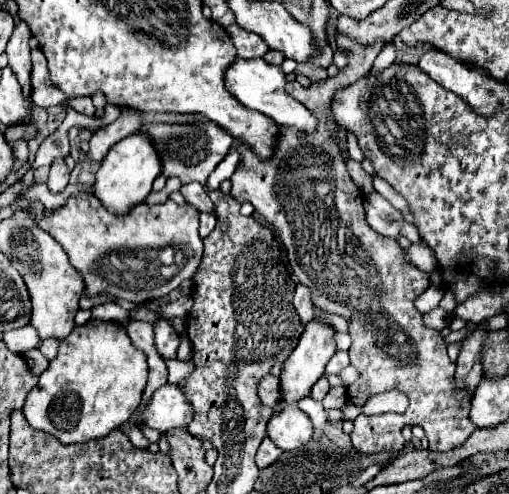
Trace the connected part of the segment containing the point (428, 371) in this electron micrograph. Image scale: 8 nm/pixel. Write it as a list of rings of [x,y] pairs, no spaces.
[[[339,34],[335,42],[337,42],[337,48],[345,52],[345,58],[347,58],[345,68],[341,68],[333,78],[313,82],[309,88],[303,88],[297,80],[291,80],[287,84],[287,92],[291,92],[295,100],[299,100],[301,104],[305,104],[317,114],[319,132],[315,132],[315,136],[299,136],[295,128],[281,128],[277,152],[269,162],[259,160],[251,150],[247,150],[245,146],[239,146],[237,152],[241,160],[235,174],[231,176],[231,184],[233,184],[231,196],[235,196],[235,200],[239,202],[251,202],[255,210],[269,224],[273,224],[273,228],[279,232],[287,248],[287,258],[293,268],[293,274],[299,278],[301,284],[305,284],[311,290],[313,304],[327,312],[341,314],[351,322],[349,334],[353,338],[353,344],[349,348],[349,354],[351,354],[351,364],[359,370],[361,376],[355,384],[347,388],[349,400],[355,406],[363,406],[369,396],[387,392],[393,388],[403,392],[409,398],[409,408],[403,414],[397,414],[397,412],[387,412],[381,416],[359,414],[355,418],[351,442],[357,448],[357,452],[371,454],[371,452],[383,452],[383,450],[401,450],[405,444],[401,432],[403,426],[407,424],[423,426],[429,440],[429,448],[445,452],[463,444],[477,430],[477,426],[469,418],[471,392],[467,388],[455,390],[455,364],[447,356],[445,338],[437,330],[425,326],[423,314],[413,304],[417,296],[421,296],[431,286],[429,274],[419,270],[405,258],[405,250],[399,246],[397,240],[379,236],[367,224],[365,212],[363,212],[363,194],[349,178],[349,172],[339,156],[339,150],[323,122],[323,114],[331,114],[329,106],[331,106],[331,96],[335,94],[335,88],[353,84],[359,76],[365,76],[371,70],[373,60],[379,54],[383,44],[375,44],[375,48],[363,48],[361,44],[355,44],[353,40],[347,40],[347,36],[339,36]]]

